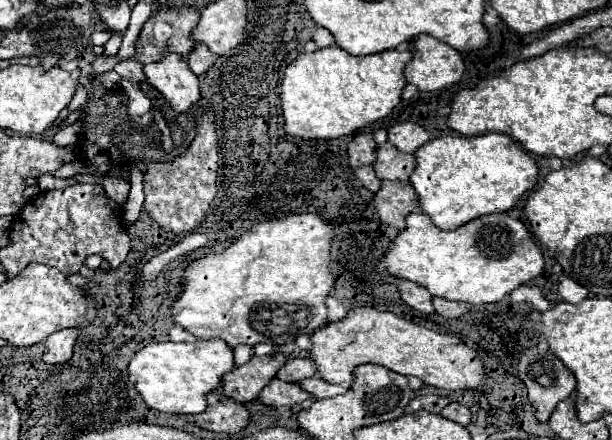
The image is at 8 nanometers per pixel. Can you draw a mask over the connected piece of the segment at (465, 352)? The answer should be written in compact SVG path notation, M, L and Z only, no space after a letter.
M352 308L342 320L314 330L310 338L310 360L316 366L316 374L330 384L350 386L352 368L368 362L380 364L404 376L418 376L424 384L444 390L478 388L484 384L482 360L458 336L426 330L424 326L404 320L392 312L380 312L376 308Z

